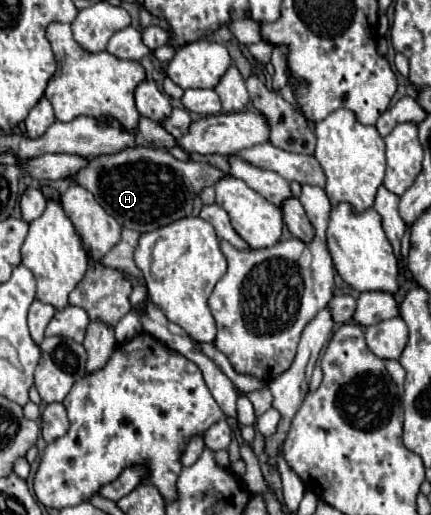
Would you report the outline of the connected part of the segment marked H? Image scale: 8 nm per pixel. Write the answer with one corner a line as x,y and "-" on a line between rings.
136,145
112,155
92,157
88,159
86,167
68,179
88,189
104,207
104,211
112,215
122,227
134,229
138,233
148,233
178,219
190,217
194,197
198,197
204,187
216,185
222,177
224,173
208,163
192,159
178,161
166,149

